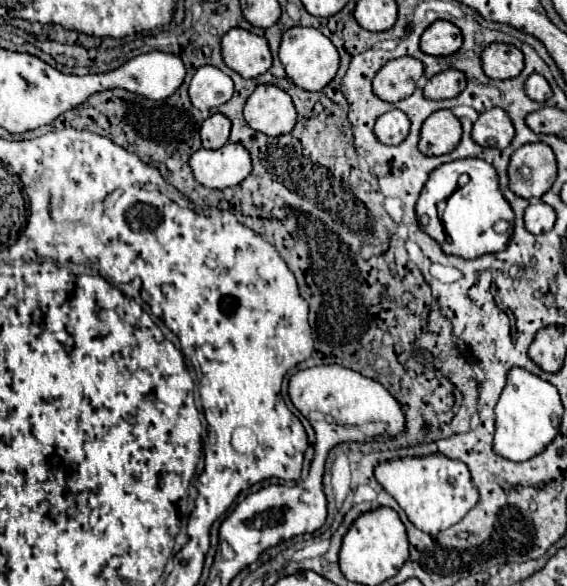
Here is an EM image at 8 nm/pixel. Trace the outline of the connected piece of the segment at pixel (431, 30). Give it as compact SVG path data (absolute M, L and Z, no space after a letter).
M447 20L433 22L421 36L421 50L433 56L455 54L461 48L461 44L463 44L461 30Z

